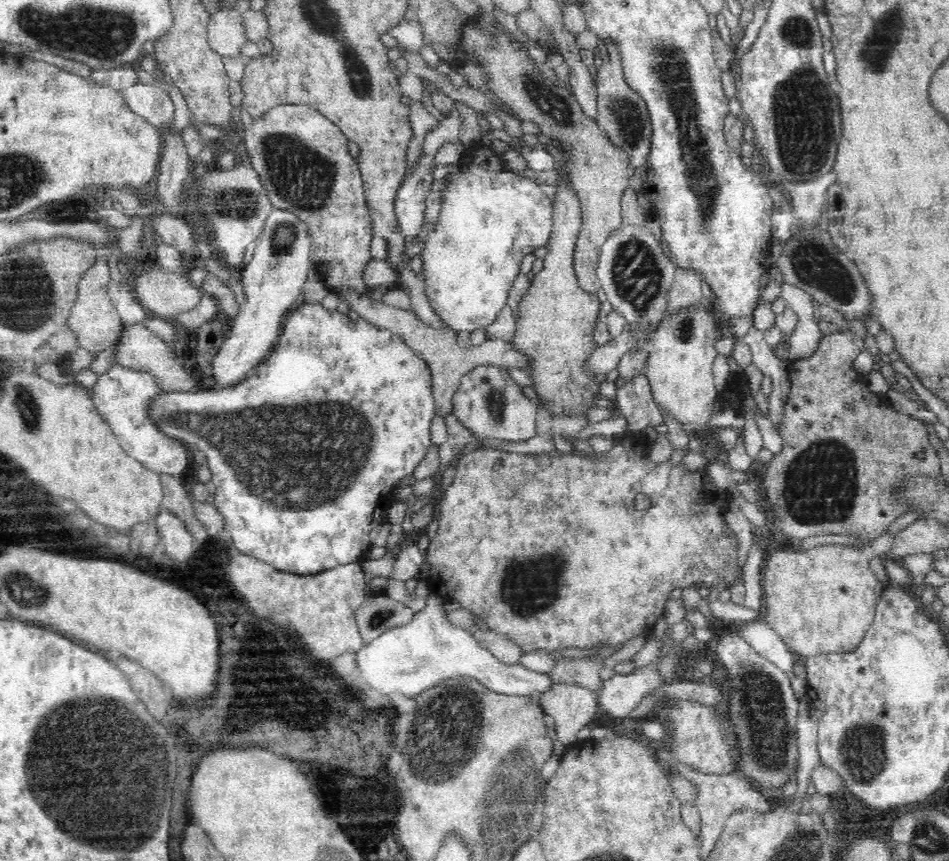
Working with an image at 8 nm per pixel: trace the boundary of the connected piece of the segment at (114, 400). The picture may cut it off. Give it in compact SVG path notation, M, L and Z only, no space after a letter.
M116 364L110 366L106 374L98 375L96 384L89 390L95 410L109 425L128 456L135 458L142 467L159 476L182 476L188 468L188 457L191 452L179 439L168 438L160 432L147 418L147 402L158 391L162 391L155 385L151 374L136 372Z

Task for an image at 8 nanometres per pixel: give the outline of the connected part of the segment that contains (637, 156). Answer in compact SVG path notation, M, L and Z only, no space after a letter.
M612 58L603 62L602 66L596 69L596 116L602 131L620 145L622 149L630 153L630 165L640 168L647 164L650 156L652 123L648 114L647 104L640 93L637 93L626 82L622 61Z

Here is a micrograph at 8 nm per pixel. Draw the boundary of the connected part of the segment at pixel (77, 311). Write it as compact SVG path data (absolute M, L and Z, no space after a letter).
M96 256L90 268L83 272L77 282L77 297L70 310L70 316L65 325L74 335L79 348L88 352L99 353L106 350L122 332L122 320L118 315L110 296L108 296L108 282L110 282L109 263L102 257Z

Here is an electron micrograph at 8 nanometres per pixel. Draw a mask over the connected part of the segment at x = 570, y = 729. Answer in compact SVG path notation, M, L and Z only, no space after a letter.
M555 683L552 691L540 698L540 707L554 718L556 735L565 748L576 745L577 734L594 720L598 701L596 693L580 689L578 684Z

